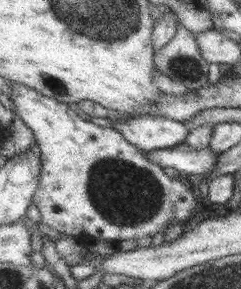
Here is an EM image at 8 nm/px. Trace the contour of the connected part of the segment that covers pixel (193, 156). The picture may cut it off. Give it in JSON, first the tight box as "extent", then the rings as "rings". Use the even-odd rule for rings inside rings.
{"extent":[141,142,218,175],"rings":[[[185,142],[166,149],[141,152],[145,153],[148,161],[156,163],[162,169],[170,167],[188,175],[206,175],[216,165],[218,159],[218,153],[213,153],[208,146],[204,149],[192,149]]]}

